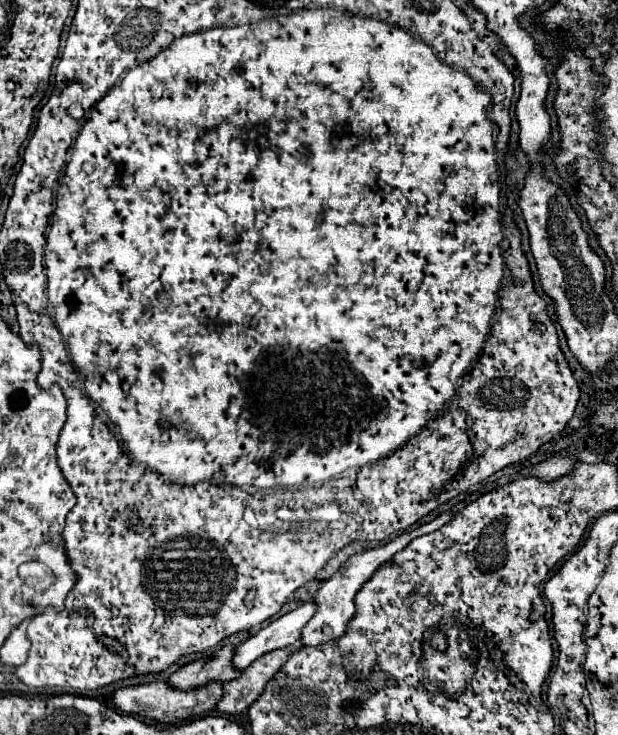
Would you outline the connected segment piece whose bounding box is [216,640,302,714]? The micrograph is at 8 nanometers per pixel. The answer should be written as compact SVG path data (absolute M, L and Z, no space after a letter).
M300 640L294 646L286 646L286 650L276 650L254 660L246 670L242 670L238 678L224 684L224 696L218 702L216 710L224 714L238 714L248 710L262 694L266 682L274 678L278 670L282 670L286 658L290 658L290 654L294 654L298 648L302 648Z

